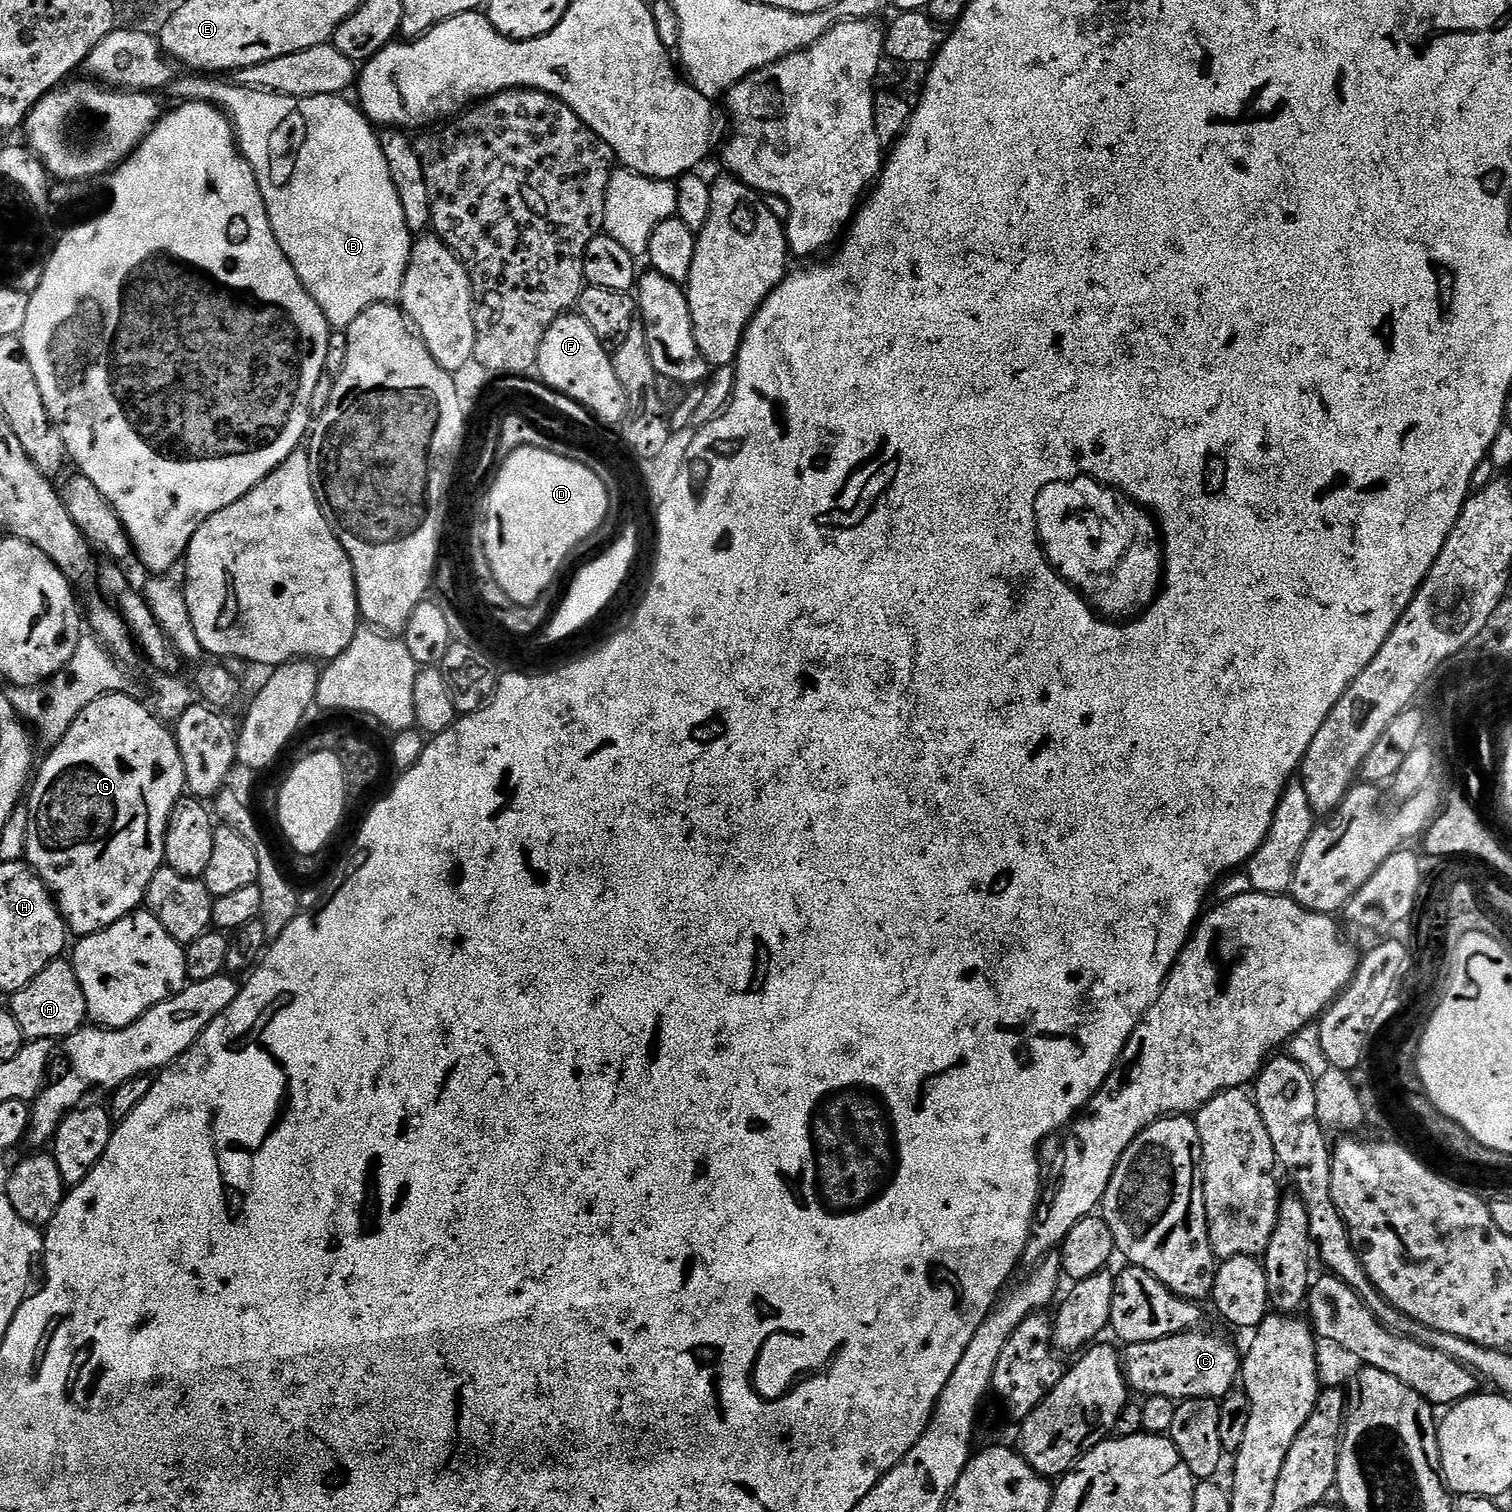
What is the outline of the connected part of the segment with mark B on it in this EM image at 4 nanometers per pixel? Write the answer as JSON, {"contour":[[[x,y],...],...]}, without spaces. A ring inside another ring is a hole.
{"contour":[[[180,74],[176,79],[167,84],[166,92],[172,96],[180,96],[185,101],[200,100],[203,104],[214,104],[229,120],[232,121],[236,133],[236,143],[241,154],[250,162],[250,166],[256,175],[256,181],[260,187],[262,198],[266,202],[266,214],[270,218],[270,226],[274,230],[274,238],[278,246],[282,246],[282,254],[294,266],[294,274],[302,282],[302,286],[318,302],[322,314],[326,314],[329,325],[333,329],[346,330],[370,306],[386,304],[395,301],[402,290],[404,275],[408,269],[408,259],[412,253],[414,243],[413,233],[406,226],[406,218],[402,214],[402,202],[398,198],[398,190],[394,186],[394,178],[390,178],[390,166],[386,166],[386,158],[382,154],[380,137],[377,129],[373,127],[367,116],[360,111],[355,103],[352,104],[343,95],[339,96],[280,96],[276,92],[262,92],[259,88],[244,88],[235,82],[229,82],[224,78],[213,78],[208,74]]]}

